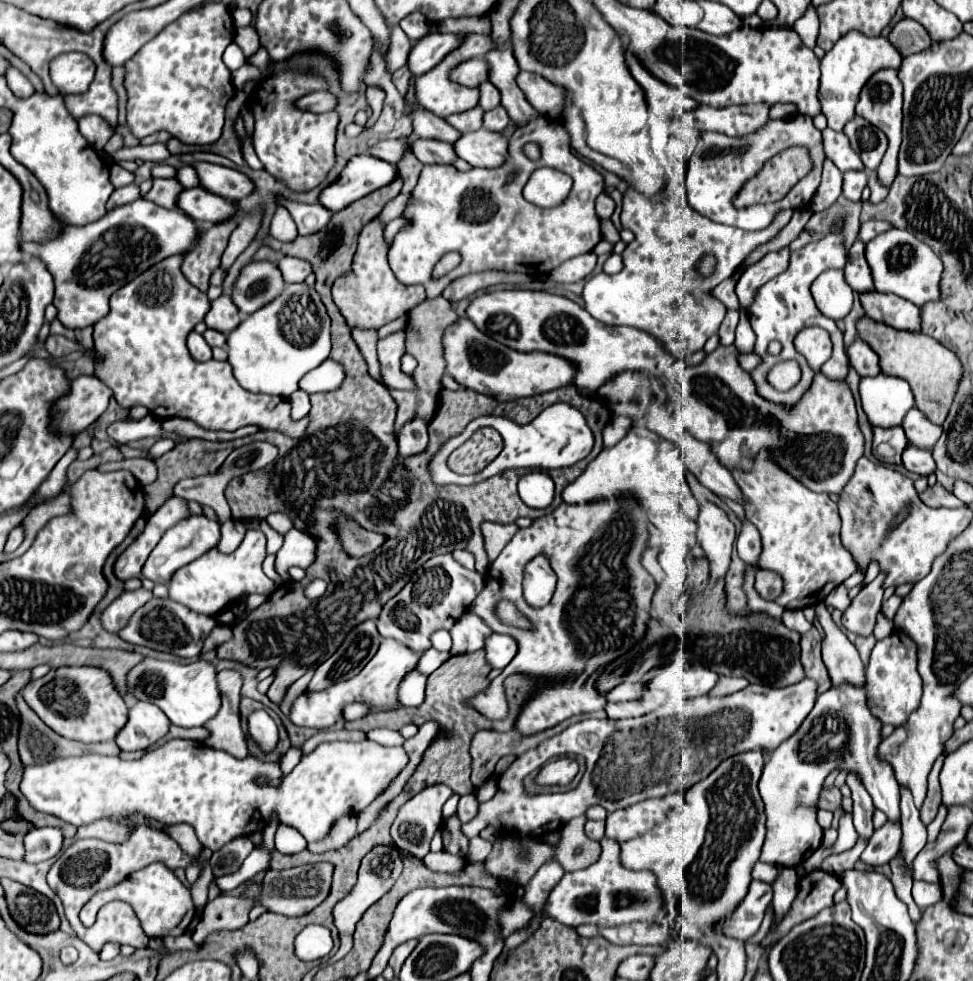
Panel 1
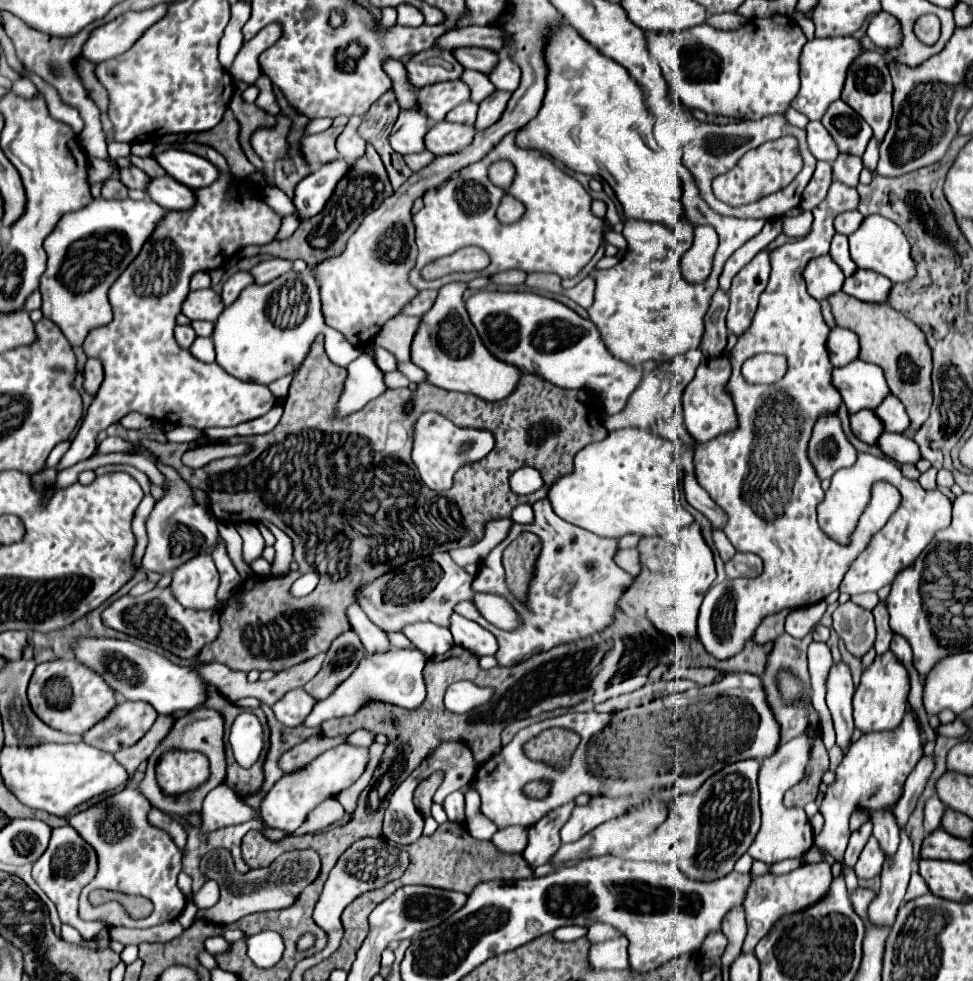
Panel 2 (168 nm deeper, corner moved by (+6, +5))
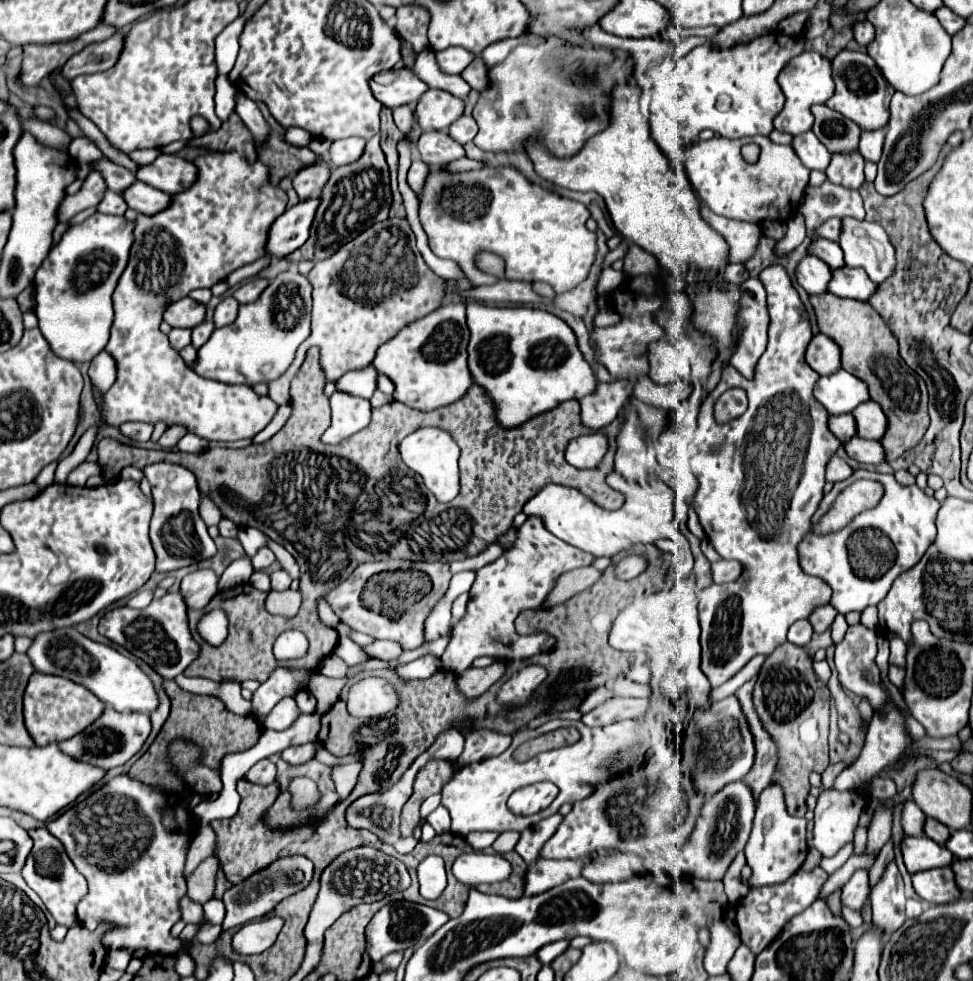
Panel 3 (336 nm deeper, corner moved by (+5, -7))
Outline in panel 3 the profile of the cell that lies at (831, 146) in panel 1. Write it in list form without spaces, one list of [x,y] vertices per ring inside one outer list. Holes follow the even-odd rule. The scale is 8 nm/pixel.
[[[811,131],[793,137],[791,147],[807,169],[825,171],[825,165],[829,165],[831,153],[825,149],[825,145],[821,145],[821,141],[817,141],[817,137]]]

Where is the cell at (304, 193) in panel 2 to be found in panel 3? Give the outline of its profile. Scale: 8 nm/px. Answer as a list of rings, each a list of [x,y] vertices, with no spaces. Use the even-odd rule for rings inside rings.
[[[317,197],[301,201],[277,217],[267,233],[265,245],[265,251],[271,255],[271,259],[283,259],[307,241],[309,227],[313,223],[313,211],[317,211]]]

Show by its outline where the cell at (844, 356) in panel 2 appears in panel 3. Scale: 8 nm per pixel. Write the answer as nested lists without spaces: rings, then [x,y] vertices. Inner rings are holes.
[[[817,333],[805,349],[805,363],[819,375],[835,373],[837,369],[841,369],[839,349],[823,333]]]

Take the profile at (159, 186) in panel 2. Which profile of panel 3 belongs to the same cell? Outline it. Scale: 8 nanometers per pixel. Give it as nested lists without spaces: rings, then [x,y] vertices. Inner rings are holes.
[[[135,181],[121,195],[123,195],[125,203],[129,205],[129,209],[135,209],[137,213],[143,213],[143,215],[153,215],[159,209],[165,209],[165,205],[169,205],[169,195],[165,195],[141,181]]]

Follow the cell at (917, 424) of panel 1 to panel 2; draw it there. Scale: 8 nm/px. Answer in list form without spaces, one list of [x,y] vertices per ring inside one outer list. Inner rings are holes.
[[[894,395],[886,397],[886,401],[882,401],[880,409],[874,409],[874,413],[884,421],[884,429],[890,433],[906,433],[910,429],[908,413]]]

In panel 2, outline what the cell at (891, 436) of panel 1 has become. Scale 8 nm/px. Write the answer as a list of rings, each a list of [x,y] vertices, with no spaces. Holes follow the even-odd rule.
[[[862,409],[860,413],[850,415],[850,425],[854,435],[868,445],[876,445],[884,433],[884,423],[870,409]]]

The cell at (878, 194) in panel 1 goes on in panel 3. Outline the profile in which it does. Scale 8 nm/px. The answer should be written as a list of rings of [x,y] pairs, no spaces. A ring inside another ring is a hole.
[[[885,127],[875,129],[875,131],[865,131],[865,129],[861,131],[861,137],[859,137],[859,153],[861,153],[867,161],[873,161],[873,163],[879,161],[885,133],[887,133]]]

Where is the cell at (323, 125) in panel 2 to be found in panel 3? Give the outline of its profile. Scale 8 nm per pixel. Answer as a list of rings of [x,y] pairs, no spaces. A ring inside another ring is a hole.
[[[289,127],[289,129],[285,131],[285,141],[293,143],[293,145],[299,145],[299,147],[305,147],[305,145],[309,145],[311,135],[309,135],[307,131],[299,129],[299,127]]]

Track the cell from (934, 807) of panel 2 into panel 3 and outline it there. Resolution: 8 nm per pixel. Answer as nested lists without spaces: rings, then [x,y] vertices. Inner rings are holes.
[[[905,801],[903,811],[901,811],[903,831],[905,831],[907,835],[923,835],[923,833],[921,833],[923,821],[925,821],[925,815],[921,813],[921,809],[917,809],[917,805],[913,805],[913,801]]]

